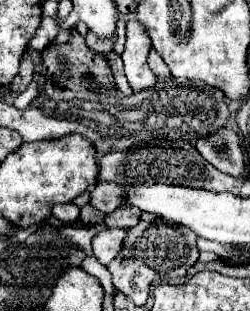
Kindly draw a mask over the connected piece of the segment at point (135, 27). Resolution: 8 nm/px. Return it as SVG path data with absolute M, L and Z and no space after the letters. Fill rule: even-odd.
M131 18L127 22L127 42L125 42L125 50L123 50L121 58L125 64L125 76L127 76L133 92L147 90L147 88L155 86L159 80L147 66L149 50L151 50L151 40L149 40L145 28L141 24L137 24L137 20Z

